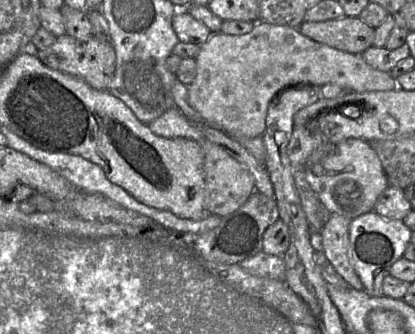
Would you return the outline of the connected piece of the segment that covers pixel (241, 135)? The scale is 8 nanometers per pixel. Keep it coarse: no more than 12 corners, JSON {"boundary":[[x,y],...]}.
{"boundary":[[263,20],[213,33],[189,103],[236,140],[262,136],[291,86],[398,88],[361,54]]}

